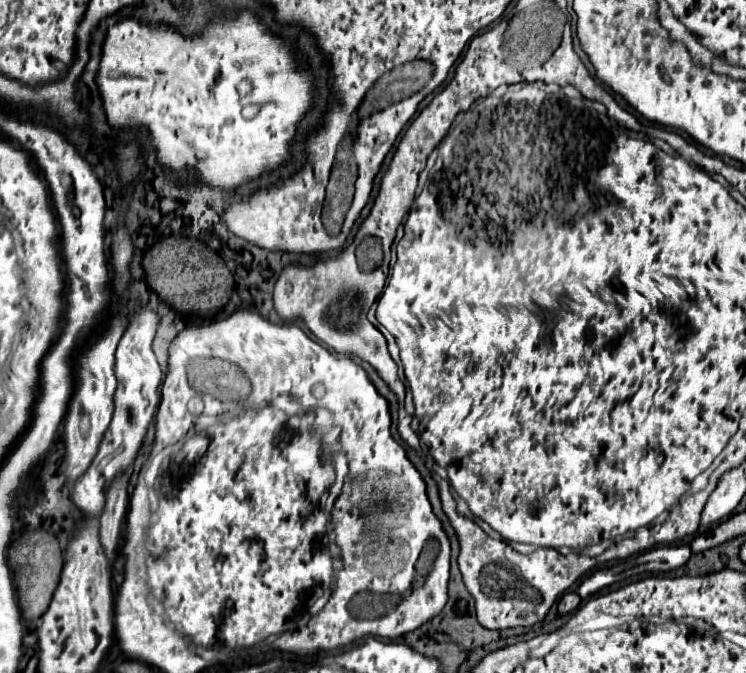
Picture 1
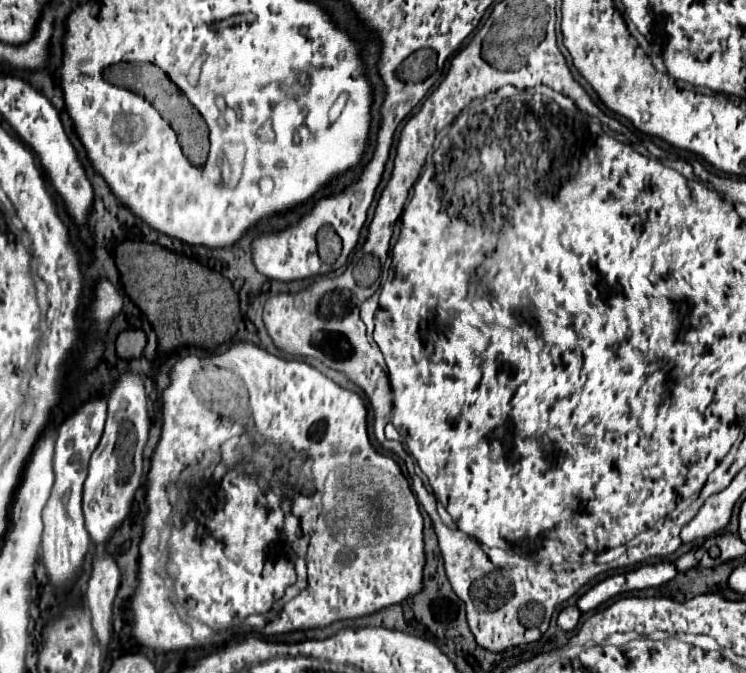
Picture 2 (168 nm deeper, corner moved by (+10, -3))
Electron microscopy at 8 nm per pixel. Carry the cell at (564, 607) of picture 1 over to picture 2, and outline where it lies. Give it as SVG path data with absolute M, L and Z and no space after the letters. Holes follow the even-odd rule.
M565 607L565 609L561 609L559 615L557 615L557 625L563 631L571 631L577 625L577 621L579 621L579 613L581 611L577 607Z

